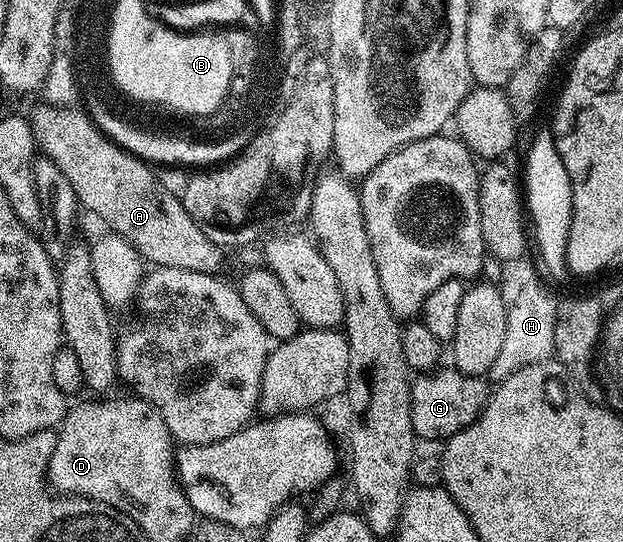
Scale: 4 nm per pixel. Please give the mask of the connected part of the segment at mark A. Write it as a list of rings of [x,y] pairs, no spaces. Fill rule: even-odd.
[[[43,106],[36,108],[30,115],[32,133],[39,151],[57,164],[58,169],[66,174],[73,186],[74,194],[81,205],[84,204],[104,224],[109,224],[117,236],[126,238],[130,246],[139,254],[140,259],[157,268],[177,268],[195,272],[219,273],[220,263],[226,255],[225,249],[216,244],[186,214],[183,199],[168,188],[160,185],[160,180],[151,172],[149,165],[140,157],[124,151],[120,145],[108,139],[96,128],[88,112],[79,112],[76,106]]]

